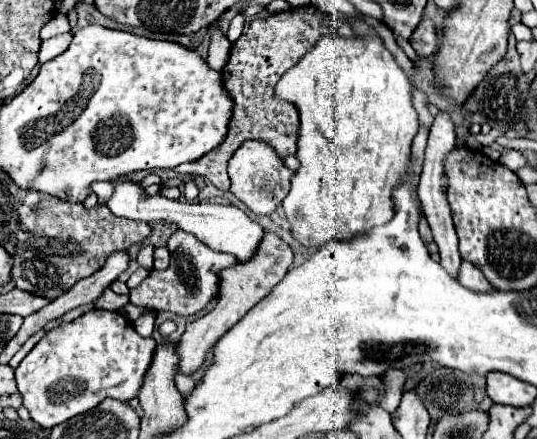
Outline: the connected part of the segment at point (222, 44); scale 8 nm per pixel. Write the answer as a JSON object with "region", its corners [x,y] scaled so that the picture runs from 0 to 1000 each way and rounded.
{"region":[[[399,55],[402,66],[391,93],[384,141],[395,157],[413,162],[426,134],[430,98],[415,80],[408,55]]]}

